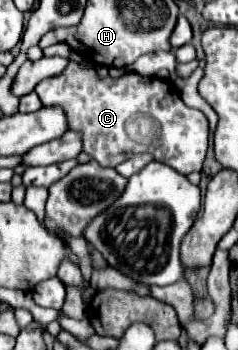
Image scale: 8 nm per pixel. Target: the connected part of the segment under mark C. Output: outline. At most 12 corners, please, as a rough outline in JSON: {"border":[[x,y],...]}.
{"border":[[69,63],[41,81],[85,133],[85,153],[117,167],[149,151],[201,171],[209,121],[169,81],[99,79]]}

